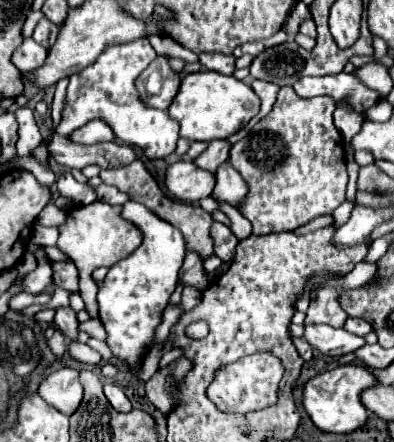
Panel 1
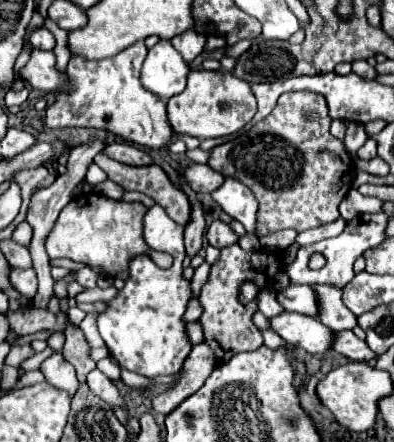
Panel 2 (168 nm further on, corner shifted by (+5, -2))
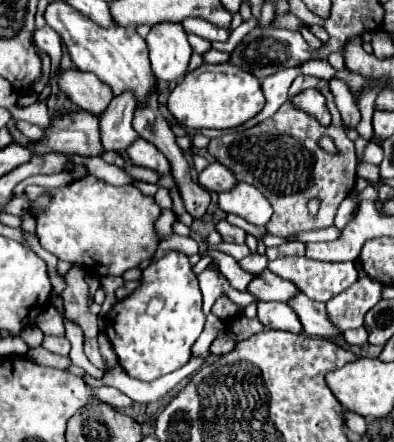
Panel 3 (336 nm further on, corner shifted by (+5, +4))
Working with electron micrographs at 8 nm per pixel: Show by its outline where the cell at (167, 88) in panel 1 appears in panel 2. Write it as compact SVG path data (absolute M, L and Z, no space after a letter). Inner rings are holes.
M161 40L149 50L143 62L141 84L145 86L145 90L167 102L171 96L185 90L187 74L189 66L181 58L181 54L171 46L169 40Z

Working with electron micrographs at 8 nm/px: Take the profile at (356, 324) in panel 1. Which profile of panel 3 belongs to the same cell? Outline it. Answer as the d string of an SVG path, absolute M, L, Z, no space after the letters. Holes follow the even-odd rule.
M289 256L269 262L267 268L291 280L307 298L319 302L327 302L357 280L353 262L317 262L307 256Z

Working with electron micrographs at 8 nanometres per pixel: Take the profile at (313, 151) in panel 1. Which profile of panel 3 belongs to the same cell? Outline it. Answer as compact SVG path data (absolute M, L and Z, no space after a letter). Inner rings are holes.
M297 76L289 88L289 98L287 102L277 110L273 118L267 122L261 122L249 130L243 132L231 132L219 138L213 138L209 142L209 154L217 158L223 166L235 172L235 176L241 182L253 184L261 194L267 196L267 200L273 206L273 216L267 222L269 234L275 236L291 236L299 232L309 232L309 230L321 230L333 226L333 218L337 212L337 206L341 200L353 190L355 186L355 144L349 140L345 132L345 124L341 120L341 114L335 106L333 94L329 90L329 82L315 78L315 76ZM307 88L319 90L325 100L327 100L327 110L333 118L333 124L329 128L321 126L319 120L305 110L299 110L293 106L293 98L301 94ZM329 136L335 146L341 150L339 156L333 156L325 152L319 146L319 138ZM317 148L317 158L305 156L305 152L315 152ZM311 198L319 198L319 214L309 216L307 212L307 202Z

